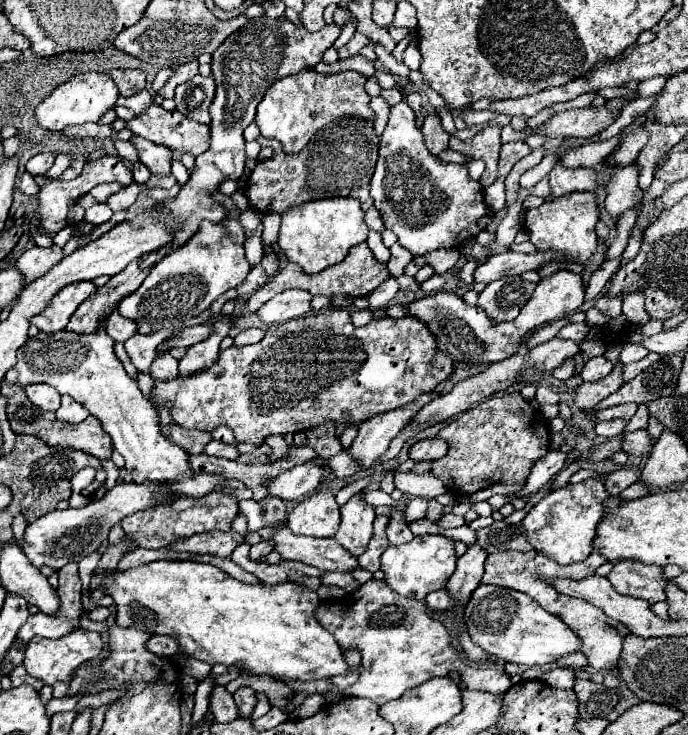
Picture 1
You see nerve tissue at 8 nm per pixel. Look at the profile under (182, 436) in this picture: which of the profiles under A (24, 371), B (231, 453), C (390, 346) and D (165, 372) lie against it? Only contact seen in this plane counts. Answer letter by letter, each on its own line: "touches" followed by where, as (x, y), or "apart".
A: touches (173, 441)
B: touches (206, 445)
C: touches (190, 429)
D: apart

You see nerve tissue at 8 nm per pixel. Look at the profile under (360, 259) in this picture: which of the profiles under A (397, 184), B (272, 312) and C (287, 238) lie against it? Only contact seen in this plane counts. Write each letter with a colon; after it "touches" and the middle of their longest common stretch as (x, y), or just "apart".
A: apart
B: touches (285, 291)
C: touches (327, 267)

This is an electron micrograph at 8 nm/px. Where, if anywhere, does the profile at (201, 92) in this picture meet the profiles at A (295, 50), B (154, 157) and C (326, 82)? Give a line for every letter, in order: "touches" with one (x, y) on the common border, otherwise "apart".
A: touches (212, 99)
B: apart
C: apart

